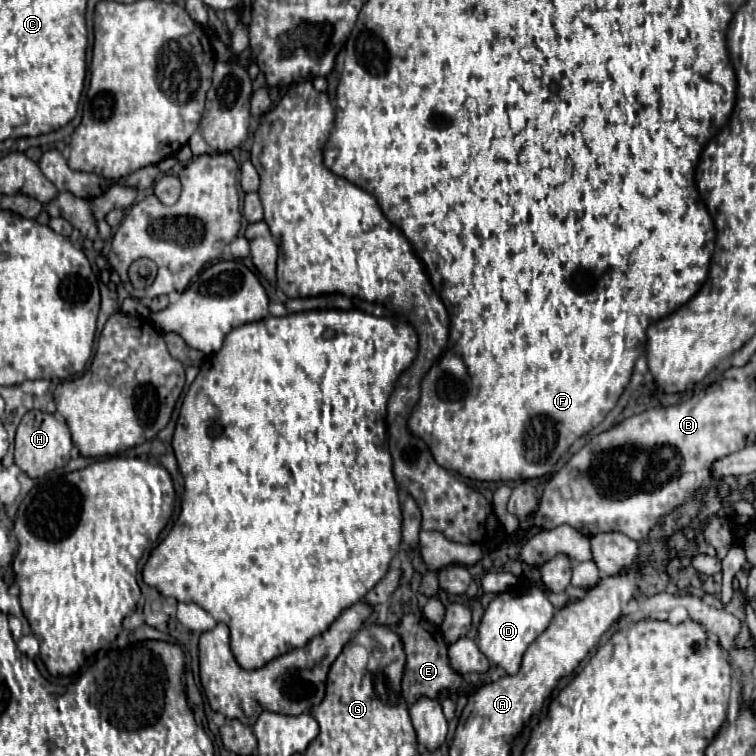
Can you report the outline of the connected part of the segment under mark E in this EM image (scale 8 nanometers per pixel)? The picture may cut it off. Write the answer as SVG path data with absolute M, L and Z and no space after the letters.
M405 614L399 624L397 624L397 634L401 638L405 656L407 656L407 666L403 672L403 698L413 704L417 698L427 696L427 698L437 698L437 694L445 688L457 690L463 682L463 676L455 672L449 664L447 658L447 644L443 640L443 634L439 626L431 624L425 618L419 618L415 614Z

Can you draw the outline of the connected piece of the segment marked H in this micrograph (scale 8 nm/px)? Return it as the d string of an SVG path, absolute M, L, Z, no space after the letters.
M31 410L21 418L21 424L17 428L15 436L15 464L29 476L39 478L55 468L61 468L71 458L71 432L65 420L59 420L57 416L41 410Z

